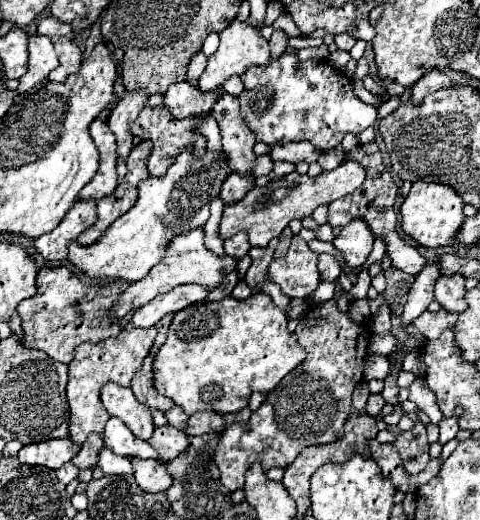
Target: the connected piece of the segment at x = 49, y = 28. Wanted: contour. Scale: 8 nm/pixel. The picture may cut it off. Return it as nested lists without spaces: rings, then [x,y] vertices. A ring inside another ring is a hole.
[[[44,17],[40,19],[38,23],[38,35],[46,35],[50,37],[54,43],[60,39],[60,37],[68,37],[68,39],[74,39],[74,31],[68,23],[64,21],[58,21],[54,17]]]

